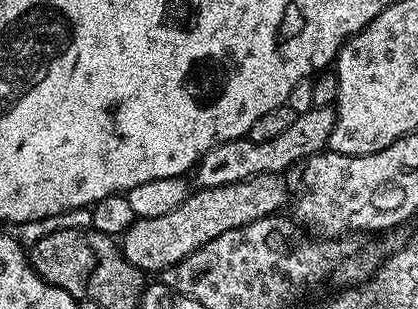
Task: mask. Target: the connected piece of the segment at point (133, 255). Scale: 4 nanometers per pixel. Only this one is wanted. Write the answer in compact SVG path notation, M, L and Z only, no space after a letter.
M263 173L257 177L222 187L199 188L178 207L174 207L174 211L166 215L157 215L153 218L137 217L135 223L119 238L120 252L131 265L143 269L145 274L152 275L156 272L159 274L171 265L184 261L194 251L206 247L210 239L218 239L218 235L226 235L226 231L234 231L238 227L246 227L263 217L279 214L281 212L279 209L288 201L288 185L283 181L284 179L279 173Z

